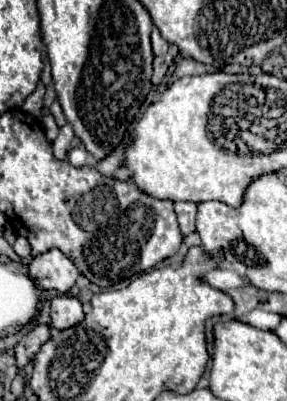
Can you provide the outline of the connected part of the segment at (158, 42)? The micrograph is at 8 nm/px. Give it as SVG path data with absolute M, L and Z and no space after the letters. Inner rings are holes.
M153 28L151 42L153 42L153 52L155 52L155 56L165 56L165 54L167 54L169 44L161 38L161 34L159 34L159 30L157 30L157 28Z

